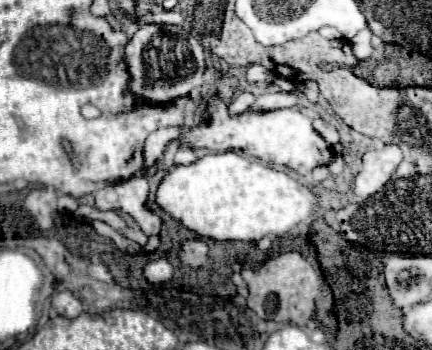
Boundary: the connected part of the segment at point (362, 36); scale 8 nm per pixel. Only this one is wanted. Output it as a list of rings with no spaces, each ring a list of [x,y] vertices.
[[[366,29],[366,31],[358,33],[358,35],[350,41],[350,43],[352,43],[352,49],[354,49],[354,55],[356,55],[358,59],[362,59],[362,55],[364,55],[364,59],[368,59],[368,57],[372,55],[370,39],[372,39],[372,31]]]

